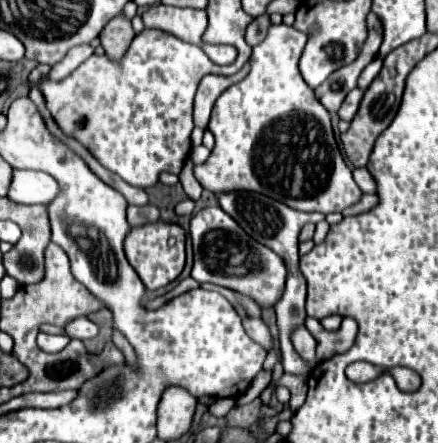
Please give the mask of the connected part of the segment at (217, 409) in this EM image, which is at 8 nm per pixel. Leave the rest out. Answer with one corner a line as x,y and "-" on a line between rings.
222,398
222,400
216,400
216,402
208,408
208,412
210,412
212,416
216,416
216,418
222,418
222,416
228,414
228,410
230,410
234,404
236,404
236,400
232,400
232,398

